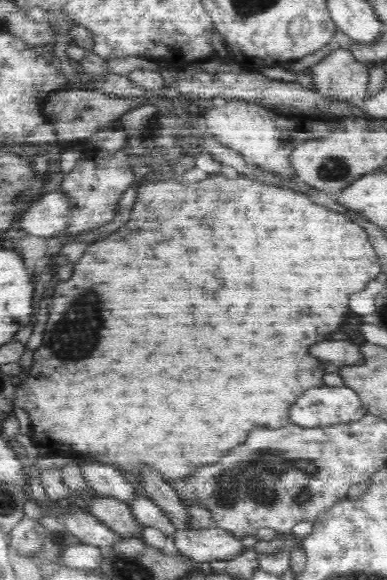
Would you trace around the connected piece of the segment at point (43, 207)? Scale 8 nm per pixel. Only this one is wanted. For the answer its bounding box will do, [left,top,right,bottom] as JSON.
[20,191,69,237]

